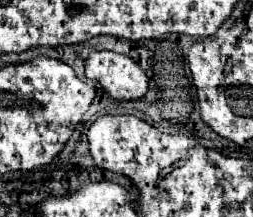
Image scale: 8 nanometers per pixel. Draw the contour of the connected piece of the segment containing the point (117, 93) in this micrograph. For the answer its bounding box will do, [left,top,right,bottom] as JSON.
[85,51,147,99]

